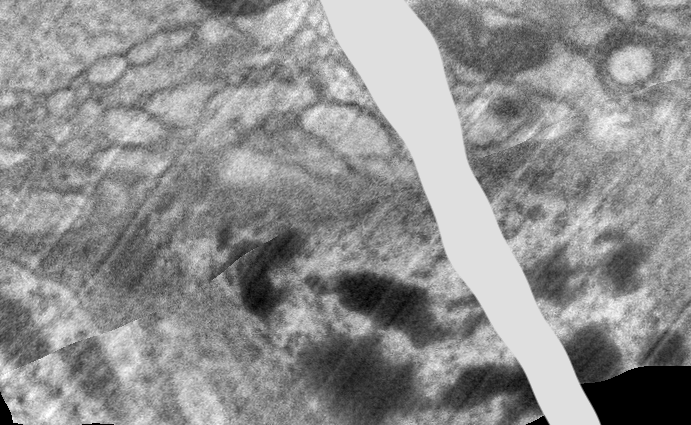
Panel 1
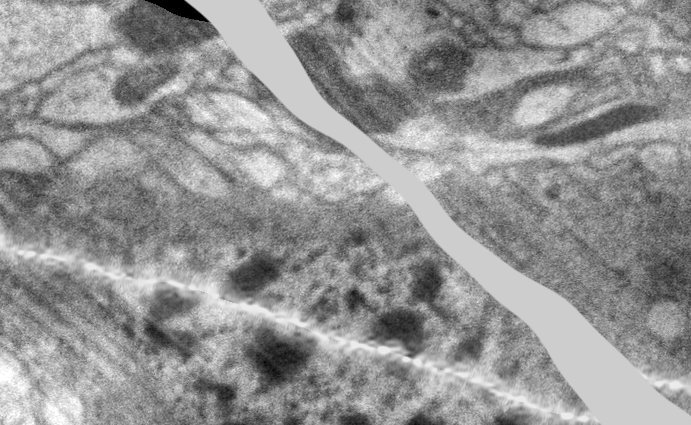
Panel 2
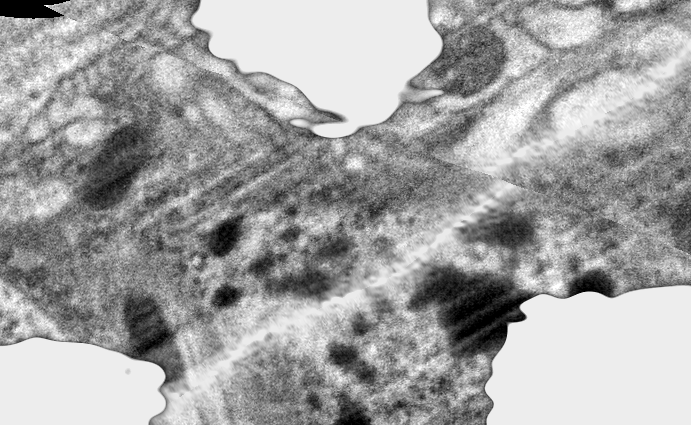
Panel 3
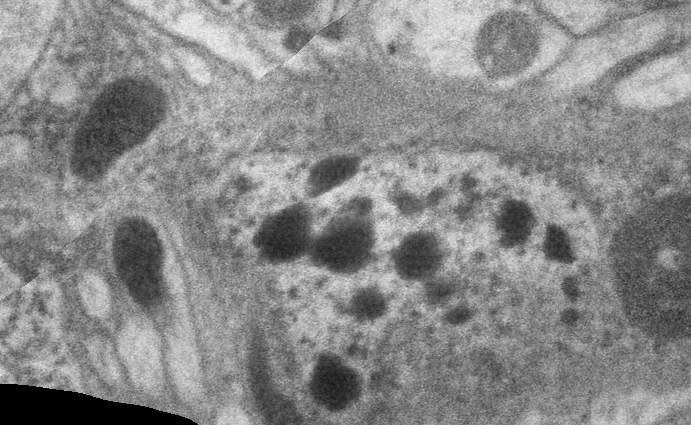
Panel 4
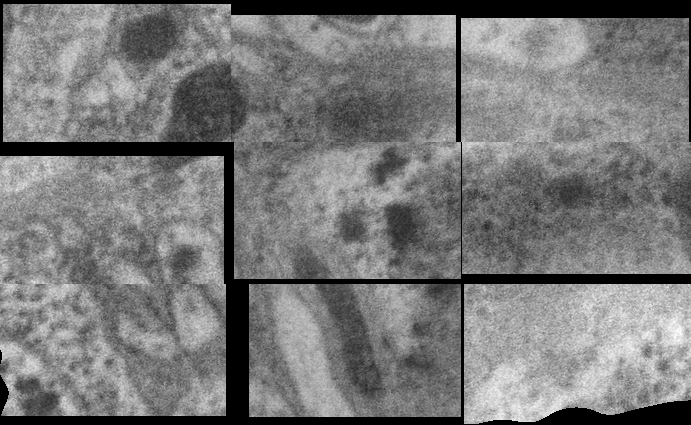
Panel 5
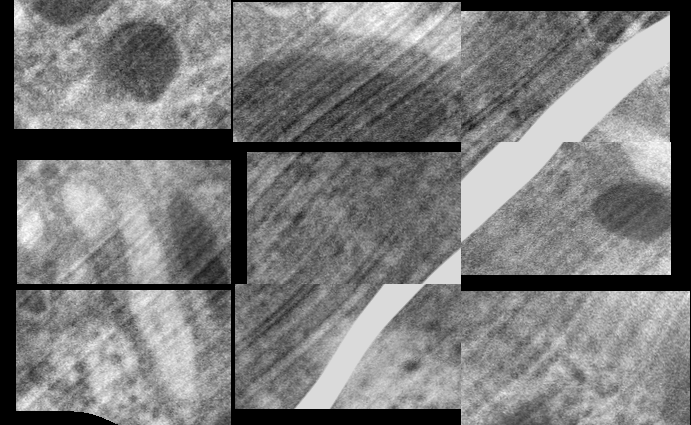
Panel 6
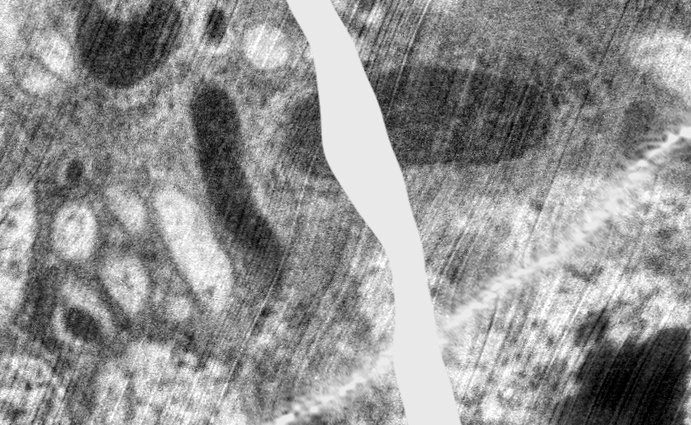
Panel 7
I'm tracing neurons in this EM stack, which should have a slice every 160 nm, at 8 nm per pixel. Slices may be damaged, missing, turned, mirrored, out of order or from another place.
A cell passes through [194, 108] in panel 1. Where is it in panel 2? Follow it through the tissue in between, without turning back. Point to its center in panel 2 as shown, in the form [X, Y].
[62, 143]

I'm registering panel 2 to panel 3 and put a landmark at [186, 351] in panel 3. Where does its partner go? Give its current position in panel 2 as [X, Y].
[130, 366]

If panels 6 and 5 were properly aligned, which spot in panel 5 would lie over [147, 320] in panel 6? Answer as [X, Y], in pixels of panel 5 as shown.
[285, 322]

